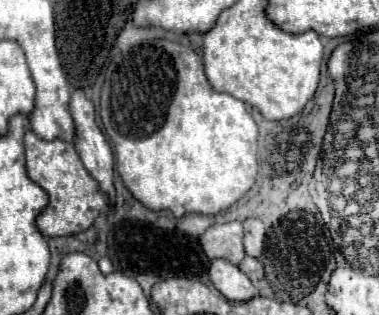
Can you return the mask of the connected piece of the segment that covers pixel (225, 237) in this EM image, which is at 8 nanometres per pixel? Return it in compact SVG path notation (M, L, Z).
M240 222L210 226L200 236L200 244L210 260L224 258L238 266L246 256L242 248L242 224Z

